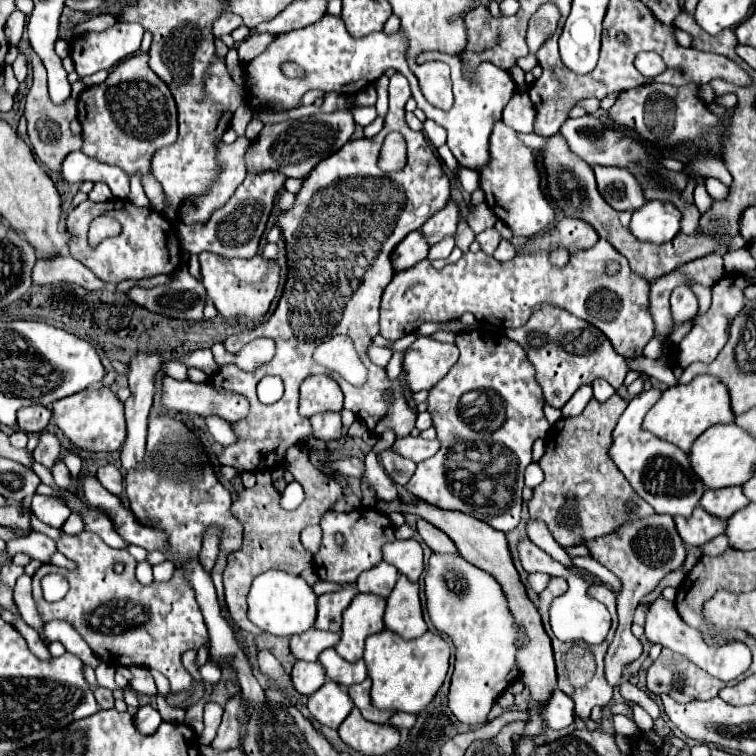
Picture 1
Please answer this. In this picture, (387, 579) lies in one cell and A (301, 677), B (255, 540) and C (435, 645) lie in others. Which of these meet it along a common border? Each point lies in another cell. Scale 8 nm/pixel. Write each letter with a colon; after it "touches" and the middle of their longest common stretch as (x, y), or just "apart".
A: apart
B: apart
C: apart

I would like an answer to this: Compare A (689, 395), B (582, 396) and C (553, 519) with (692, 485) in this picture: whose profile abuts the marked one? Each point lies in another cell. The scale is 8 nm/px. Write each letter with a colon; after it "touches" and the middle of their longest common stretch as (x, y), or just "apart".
A: touches (655, 434)
B: apart
C: touches (622, 472)

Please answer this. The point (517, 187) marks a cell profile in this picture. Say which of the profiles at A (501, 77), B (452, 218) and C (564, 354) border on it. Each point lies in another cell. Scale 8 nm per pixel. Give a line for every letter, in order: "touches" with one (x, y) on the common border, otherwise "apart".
A: touches (488, 143)
B: apart
C: apart

